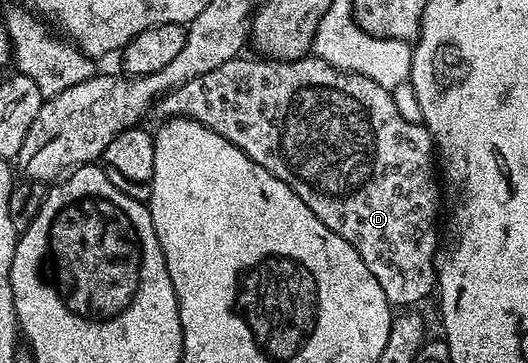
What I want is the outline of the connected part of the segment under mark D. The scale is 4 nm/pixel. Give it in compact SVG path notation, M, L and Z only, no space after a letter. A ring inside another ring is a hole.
M238 56L232 58L227 64L219 64L219 68L211 72L203 72L203 76L195 76L195 80L187 80L182 86L177 86L174 90L168 90L159 99L161 106L161 118L194 118L199 124L211 128L211 132L219 132L235 148L239 148L255 164L267 168L271 176L283 180L331 232L343 236L355 252L359 252L359 260L367 264L367 269L375 280L379 280L379 288L383 288L383 296L387 296L390 307L393 308L413 308L430 293L434 293L437 284L437 248L439 245L439 222L437 226L437 213L443 210L443 190L439 185L439 174L435 169L435 147L433 138L429 134L429 129L422 123L408 123L399 116L399 111L395 108L395 101L392 100L390 91L384 90L375 80L371 80L362 74L350 74L348 70L335 68L327 60L316 56L306 56L294 58L292 62L280 60L262 60L260 57L245 58Z

